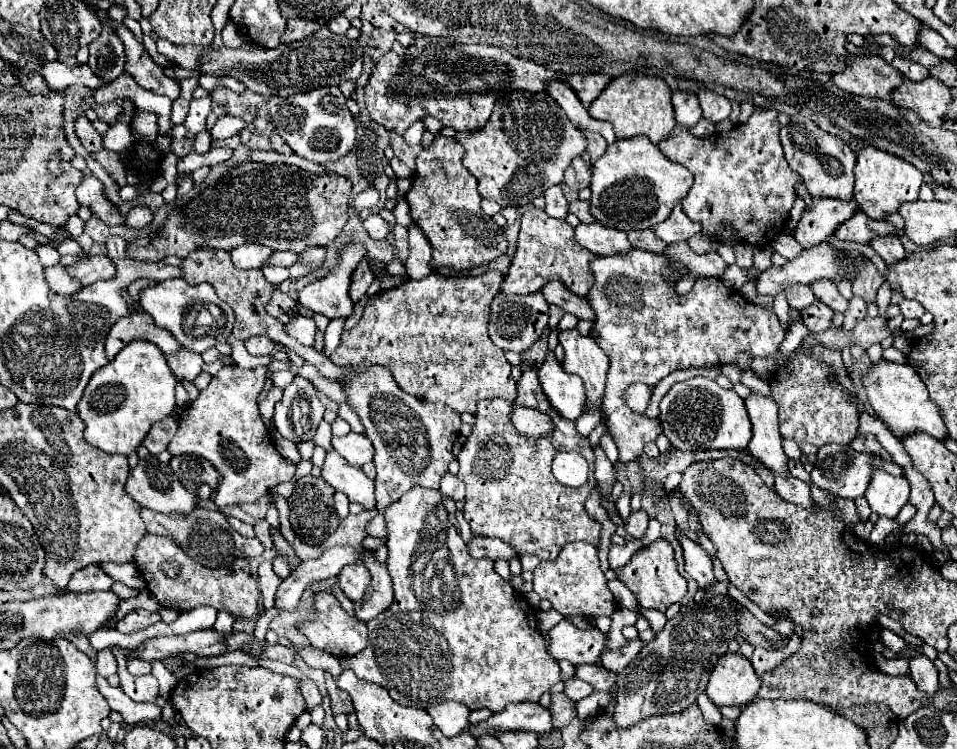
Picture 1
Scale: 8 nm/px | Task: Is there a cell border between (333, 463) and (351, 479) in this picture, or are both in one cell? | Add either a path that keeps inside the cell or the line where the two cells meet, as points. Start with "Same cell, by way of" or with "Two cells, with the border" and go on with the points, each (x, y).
Same cell, by way of (343, 470)

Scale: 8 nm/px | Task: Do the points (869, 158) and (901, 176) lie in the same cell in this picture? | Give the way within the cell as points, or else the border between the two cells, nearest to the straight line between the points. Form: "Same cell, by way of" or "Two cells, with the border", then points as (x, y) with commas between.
Same cell, by way of (889, 162)

